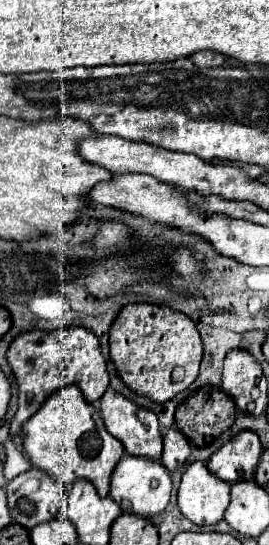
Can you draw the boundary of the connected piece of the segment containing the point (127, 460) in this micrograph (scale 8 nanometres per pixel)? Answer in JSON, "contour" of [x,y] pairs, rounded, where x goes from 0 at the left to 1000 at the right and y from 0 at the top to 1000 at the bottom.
{"contour":[[[457,835],[413,872],[405,908],[450,927],[450,938],[480,938],[480,941],[561,952],[591,938],[606,938],[628,923],[636,872],[613,861],[613,853],[599,853],[599,846],[539,846],[539,839]]]}

